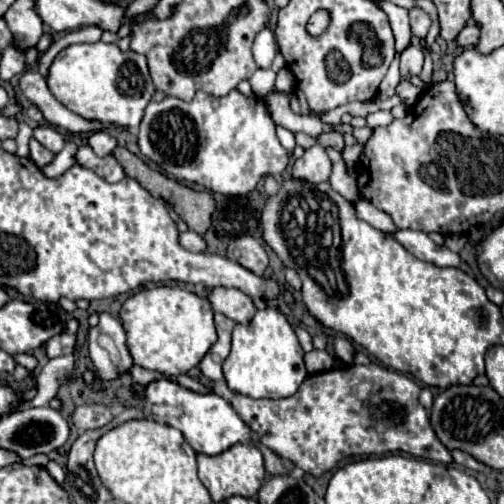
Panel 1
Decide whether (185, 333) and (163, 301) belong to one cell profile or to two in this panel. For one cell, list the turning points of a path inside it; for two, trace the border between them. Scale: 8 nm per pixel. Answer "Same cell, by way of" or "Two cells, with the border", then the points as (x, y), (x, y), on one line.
Same cell, by way of (175, 327)

